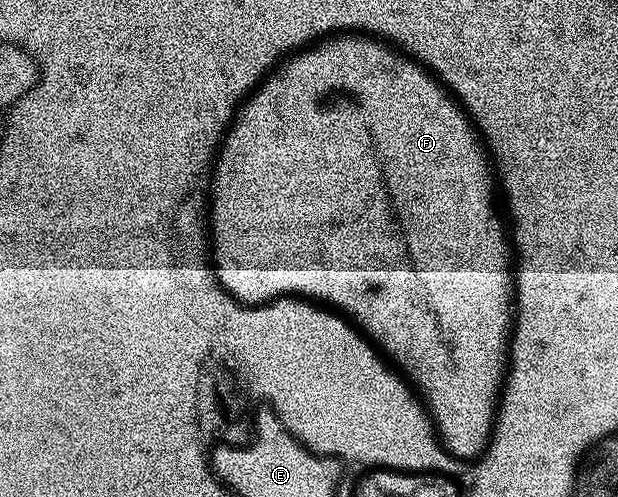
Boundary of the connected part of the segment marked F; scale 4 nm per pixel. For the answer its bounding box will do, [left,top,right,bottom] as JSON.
[210,36,514,456]

